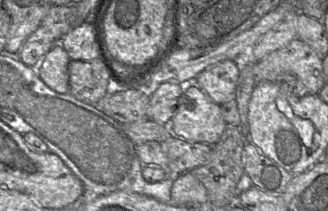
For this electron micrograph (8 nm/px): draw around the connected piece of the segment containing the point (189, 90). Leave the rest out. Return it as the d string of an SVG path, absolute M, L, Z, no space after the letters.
M196 83L185 85L180 103L170 121L172 134L189 142L216 145L227 128L221 105L215 103Z

